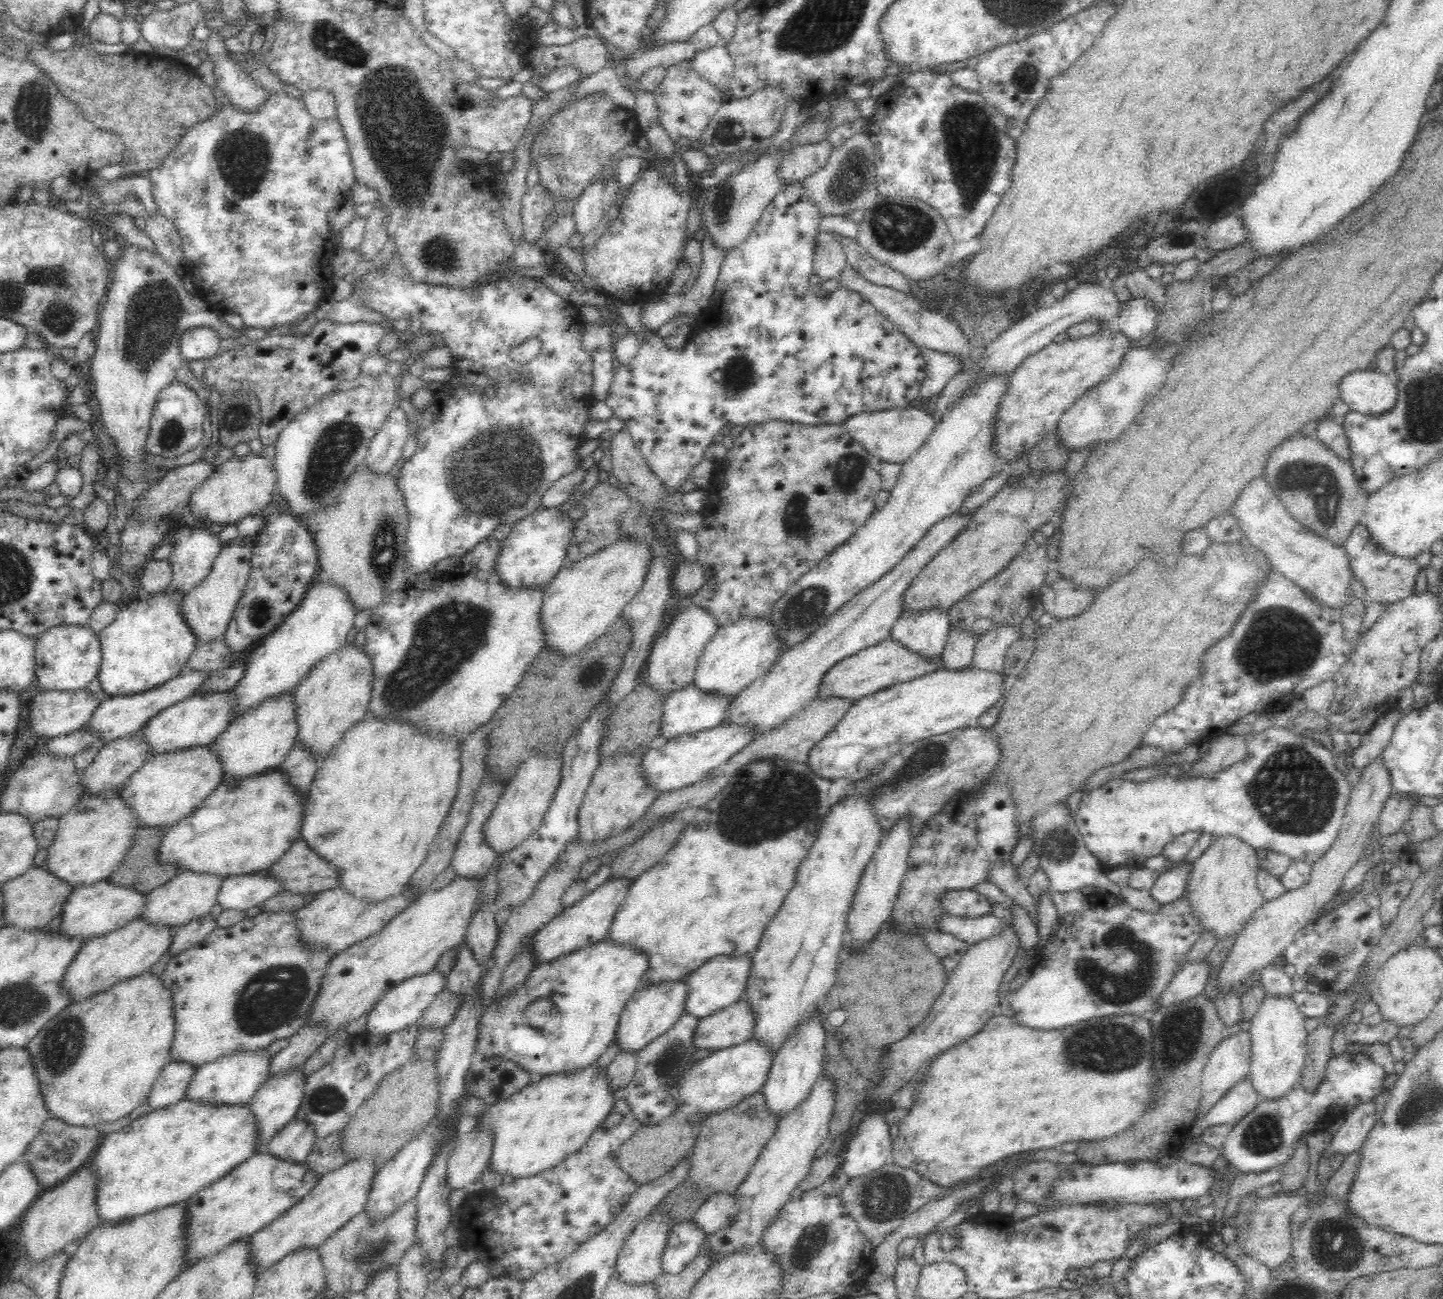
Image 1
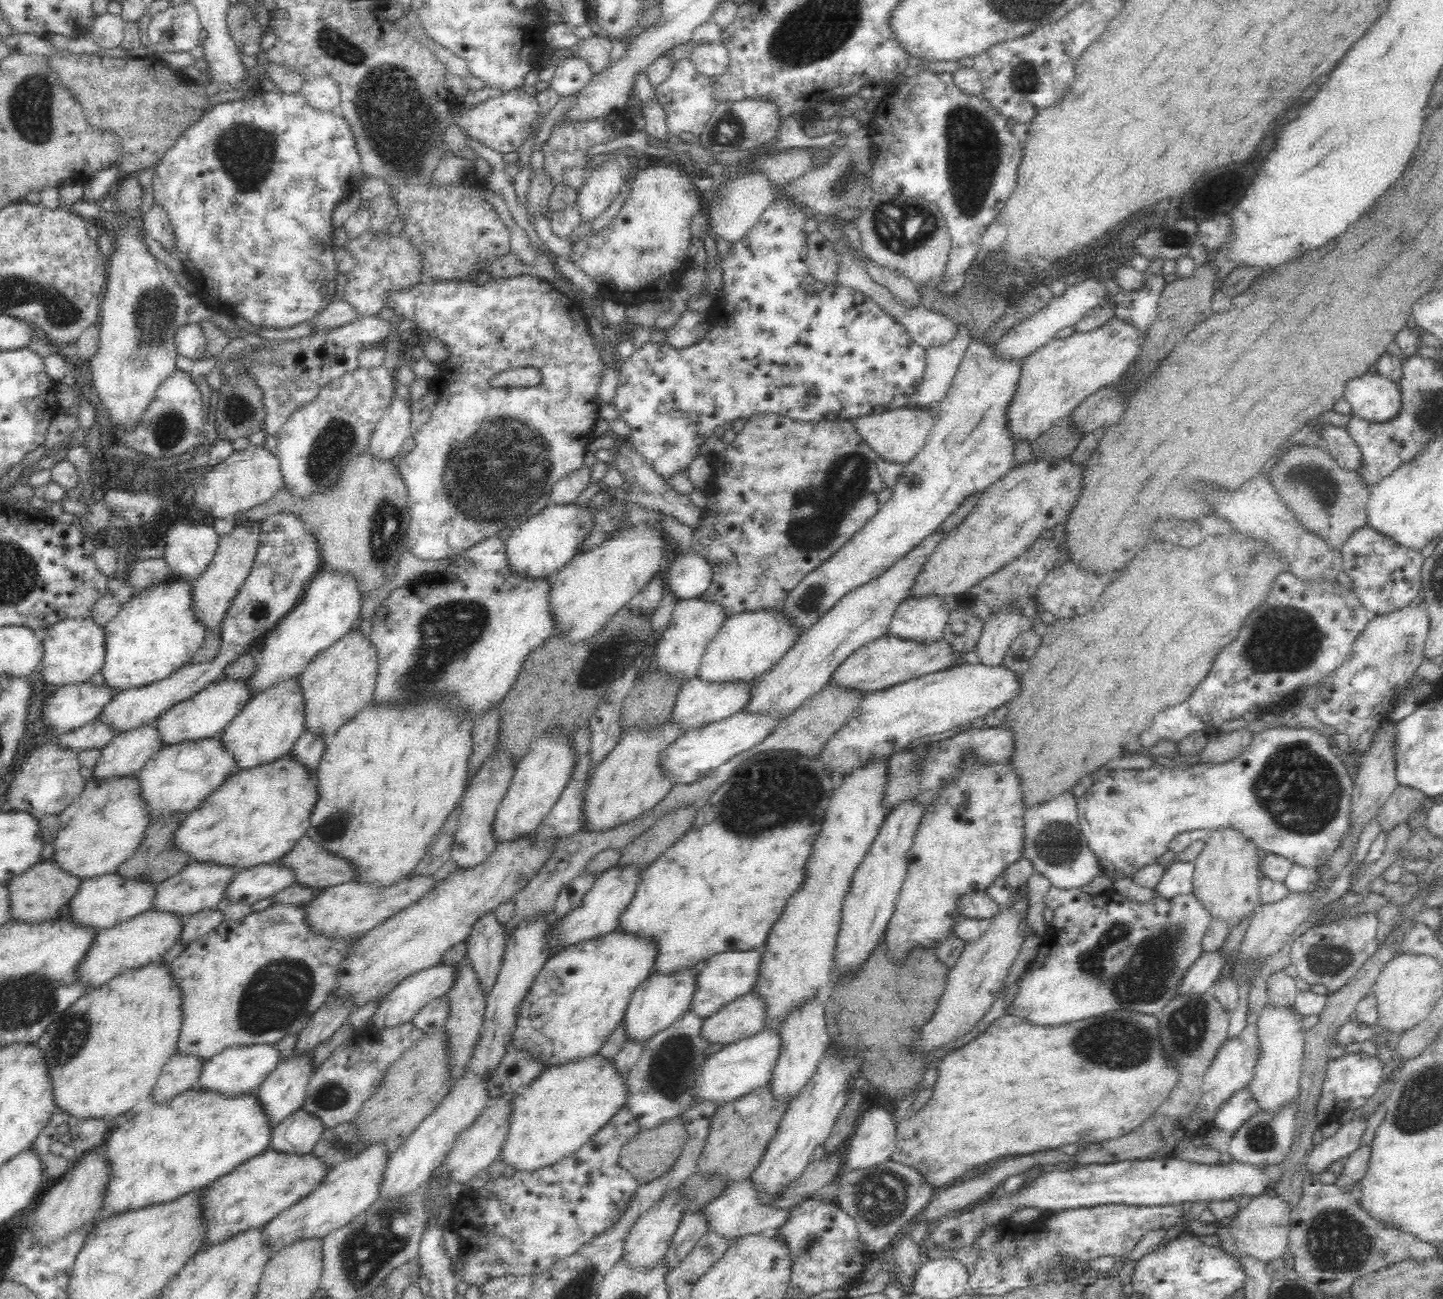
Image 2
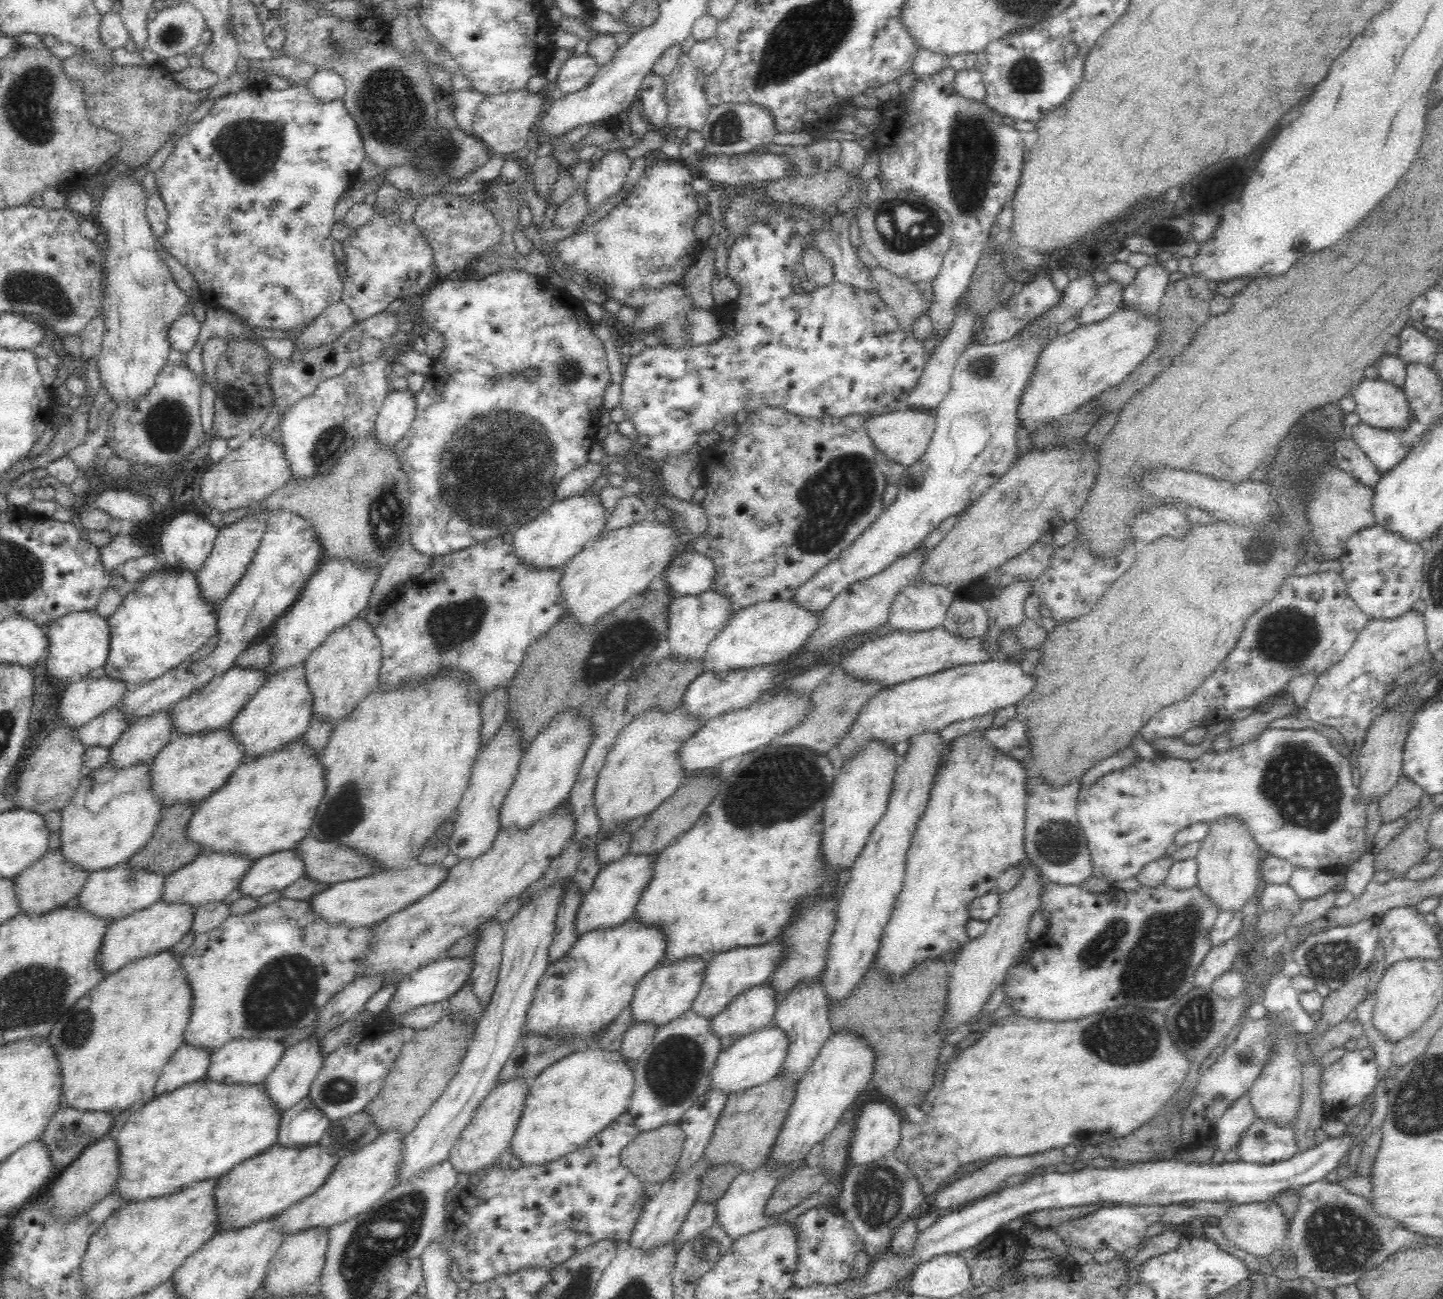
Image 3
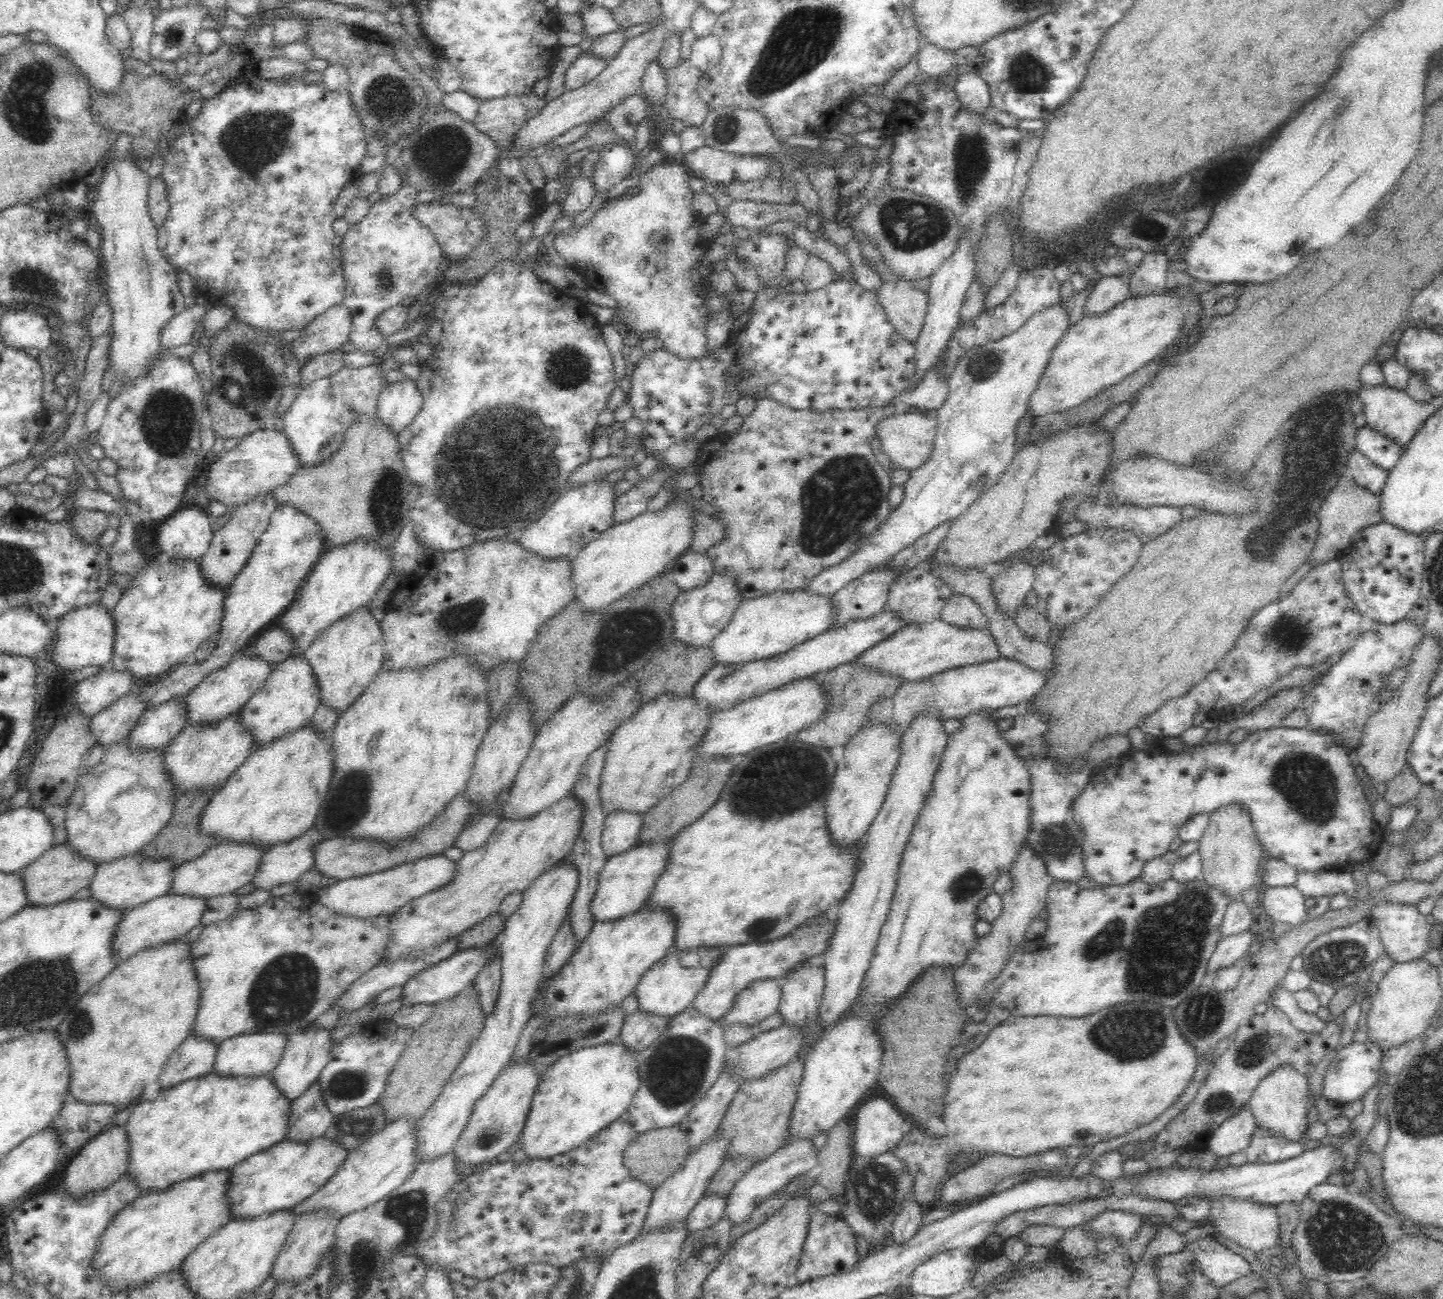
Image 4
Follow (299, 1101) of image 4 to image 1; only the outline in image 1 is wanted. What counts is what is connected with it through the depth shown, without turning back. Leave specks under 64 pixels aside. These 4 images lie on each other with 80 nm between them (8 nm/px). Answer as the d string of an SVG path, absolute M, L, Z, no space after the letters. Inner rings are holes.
M294 1115L267 1140L265 1151L280 1159L306 1161L316 1139L314 1123Z

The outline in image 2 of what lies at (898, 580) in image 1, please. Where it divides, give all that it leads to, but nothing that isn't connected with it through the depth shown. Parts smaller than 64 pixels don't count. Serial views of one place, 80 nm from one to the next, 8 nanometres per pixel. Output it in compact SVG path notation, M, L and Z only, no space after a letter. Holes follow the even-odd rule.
M937 530L930 536L926 537L920 544L917 544L910 552L907 552L901 559L890 565L880 576L853 588L842 596L842 600L838 600L834 604L834 608L826 611L804 634L794 647L790 648L782 660L775 664L769 671L764 672L758 680L758 684L754 686L753 695L750 696L749 704L746 704L742 711L758 712L758 711L778 711L782 715L788 716L790 712L794 712L809 696L816 694L826 683L830 681L833 672L851 655L857 648L863 644L869 643L871 640L877 639L887 631L890 624L894 609L904 600L906 595L910 595L910 590L914 586L914 581L927 561L928 555L934 550L934 547L940 542L944 534L939 534Z

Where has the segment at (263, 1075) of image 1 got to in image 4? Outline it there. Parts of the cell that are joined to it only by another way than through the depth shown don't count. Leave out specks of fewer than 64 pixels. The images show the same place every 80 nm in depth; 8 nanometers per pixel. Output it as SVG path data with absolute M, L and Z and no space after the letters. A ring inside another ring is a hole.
M248 1031L230 1036L219 1045L214 1071L222 1073L222 1075L260 1076L268 1074L278 1066L286 1043L287 1034L282 1032Z

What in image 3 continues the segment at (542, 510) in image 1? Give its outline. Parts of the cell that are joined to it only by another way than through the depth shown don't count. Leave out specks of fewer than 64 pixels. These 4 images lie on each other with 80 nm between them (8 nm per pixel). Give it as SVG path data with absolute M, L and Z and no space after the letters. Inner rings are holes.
M586 489L569 497L555 499L550 508L514 532L512 544L516 547L516 555L522 557L524 563L548 567L564 566L586 544L595 541L606 531L608 516L609 512L602 504L599 492Z

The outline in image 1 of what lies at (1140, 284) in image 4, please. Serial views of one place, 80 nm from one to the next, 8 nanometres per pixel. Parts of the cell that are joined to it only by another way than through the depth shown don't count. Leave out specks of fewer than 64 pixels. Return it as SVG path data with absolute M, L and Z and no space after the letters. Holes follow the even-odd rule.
M1134 297L1121 302L1120 310L1114 321L1118 328L1136 344L1144 343L1147 336L1157 325L1157 310L1154 299Z

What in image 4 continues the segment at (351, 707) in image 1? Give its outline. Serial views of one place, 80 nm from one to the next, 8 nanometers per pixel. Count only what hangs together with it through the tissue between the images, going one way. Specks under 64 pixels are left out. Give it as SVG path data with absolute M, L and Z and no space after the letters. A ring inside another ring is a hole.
M368 604L357 609L323 628L317 638L303 650L303 655L314 669L314 675L318 677L321 702L336 707L340 712L365 691L382 668L383 662L385 642L381 624L378 618L374 618L373 608Z

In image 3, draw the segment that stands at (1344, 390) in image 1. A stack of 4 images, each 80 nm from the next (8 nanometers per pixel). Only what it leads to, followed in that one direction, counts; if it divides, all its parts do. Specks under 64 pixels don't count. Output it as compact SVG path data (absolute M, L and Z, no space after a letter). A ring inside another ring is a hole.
M1363 378L1360 383L1350 393L1363 424L1395 432L1410 428L1414 413L1402 388L1380 378Z

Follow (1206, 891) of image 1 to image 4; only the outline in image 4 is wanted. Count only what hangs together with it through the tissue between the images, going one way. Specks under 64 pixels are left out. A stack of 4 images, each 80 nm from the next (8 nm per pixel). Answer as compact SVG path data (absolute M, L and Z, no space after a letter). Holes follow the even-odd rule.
M1232 801L1232 804L1222 805L1210 812L1208 827L1199 841L1199 852L1206 881L1226 890L1232 901L1241 898L1242 892L1261 883L1261 868L1266 856L1246 804Z

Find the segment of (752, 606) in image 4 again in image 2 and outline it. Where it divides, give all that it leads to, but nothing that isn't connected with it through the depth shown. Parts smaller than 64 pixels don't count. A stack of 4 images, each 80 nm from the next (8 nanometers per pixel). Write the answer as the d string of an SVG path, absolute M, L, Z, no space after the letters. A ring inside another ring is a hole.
M760 608L727 617L720 630L708 643L696 676L711 681L749 679L769 671L782 660L782 656L798 643L804 634L804 625L798 627L796 617L779 609Z

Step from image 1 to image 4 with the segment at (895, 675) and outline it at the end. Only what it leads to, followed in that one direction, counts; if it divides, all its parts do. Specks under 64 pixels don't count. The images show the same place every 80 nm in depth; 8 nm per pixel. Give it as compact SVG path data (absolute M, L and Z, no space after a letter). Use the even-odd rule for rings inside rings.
M940 616L929 621L909 624L854 661L860 665L884 669L892 676L898 675L912 682L953 668L990 662L1000 657L996 637L992 635L989 627L962 627L950 624Z

